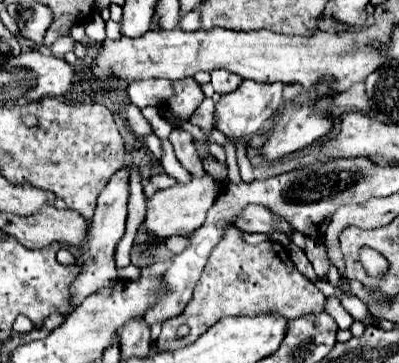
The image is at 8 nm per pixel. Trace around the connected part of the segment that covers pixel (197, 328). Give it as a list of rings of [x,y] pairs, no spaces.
[[[231,225],[225,237],[213,249],[203,275],[195,287],[193,299],[187,303],[185,311],[177,319],[165,321],[161,333],[177,333],[181,325],[189,327],[185,343],[193,343],[211,325],[223,317],[235,315],[261,315],[277,313],[287,319],[297,319],[309,313],[321,313],[325,305],[325,295],[297,271],[287,249],[275,241],[263,241],[259,245],[249,245],[243,241],[243,233]]]

